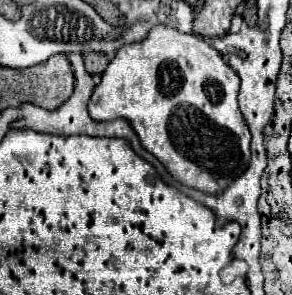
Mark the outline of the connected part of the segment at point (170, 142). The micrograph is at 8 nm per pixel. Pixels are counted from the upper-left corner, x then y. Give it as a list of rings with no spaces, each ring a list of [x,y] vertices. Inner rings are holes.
[[[156,26],[142,42],[124,44],[116,52],[100,84],[92,92],[88,114],[96,122],[126,118],[138,134],[142,148],[156,156],[174,180],[204,194],[220,194],[250,164],[248,128],[238,108],[238,90],[238,74],[224,62],[218,50],[204,42],[204,38],[168,26]]]

